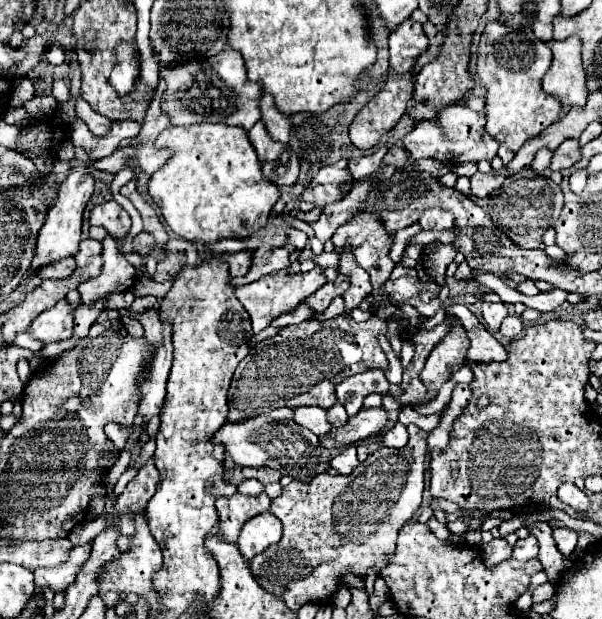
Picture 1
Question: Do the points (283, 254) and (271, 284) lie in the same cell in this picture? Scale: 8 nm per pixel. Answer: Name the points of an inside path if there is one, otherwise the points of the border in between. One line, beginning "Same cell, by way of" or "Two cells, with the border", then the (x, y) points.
Two cells, with the border (235, 288), (253, 283), (274, 271), (285, 270)

